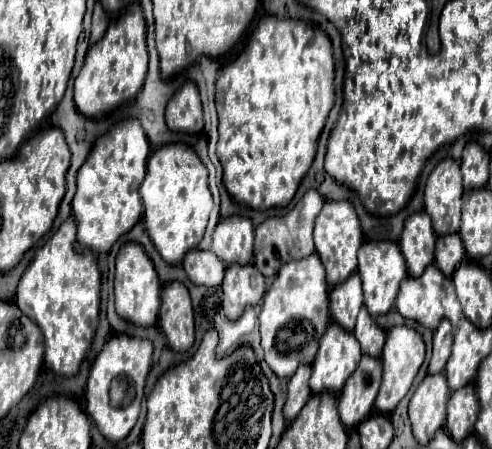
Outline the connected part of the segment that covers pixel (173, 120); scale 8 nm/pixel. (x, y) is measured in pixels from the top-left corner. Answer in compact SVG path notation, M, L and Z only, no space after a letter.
M186 82L168 102L166 126L174 132L198 134L204 128L200 94L194 82Z

